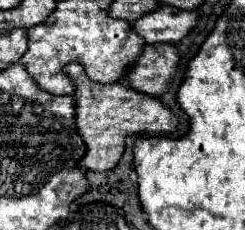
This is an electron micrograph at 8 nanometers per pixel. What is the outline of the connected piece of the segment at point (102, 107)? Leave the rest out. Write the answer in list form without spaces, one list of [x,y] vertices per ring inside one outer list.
[[[69,63],[65,67],[65,73],[75,83],[75,97],[77,97],[77,129],[81,129],[81,135],[89,147],[85,157],[81,159],[83,169],[91,171],[107,171],[117,167],[123,151],[125,151],[125,139],[129,135],[141,135],[141,133],[173,133],[177,129],[179,119],[169,113],[169,109],[155,97],[149,97],[145,93],[139,93],[123,83],[95,83],[87,77],[85,67],[81,63]]]

